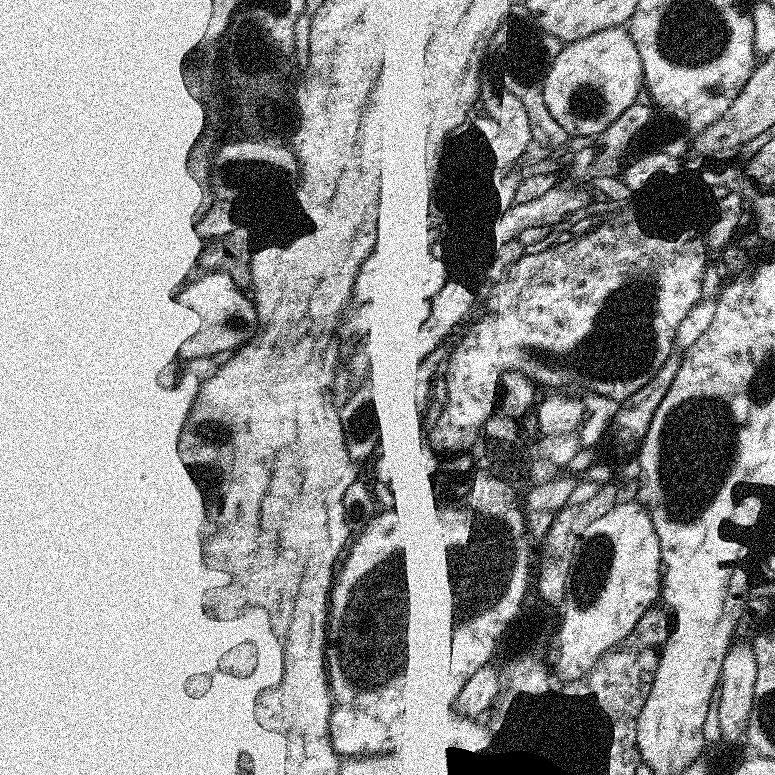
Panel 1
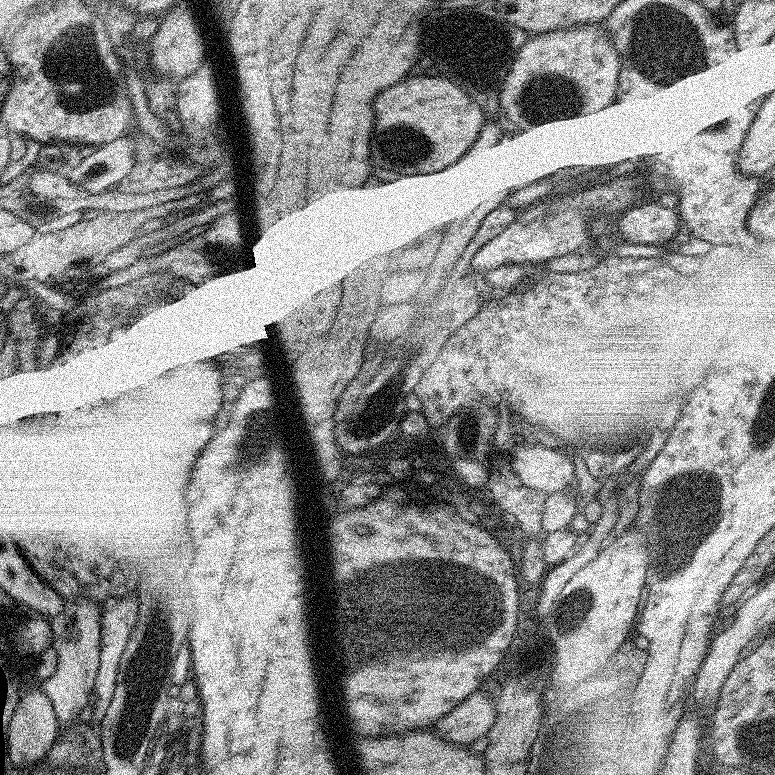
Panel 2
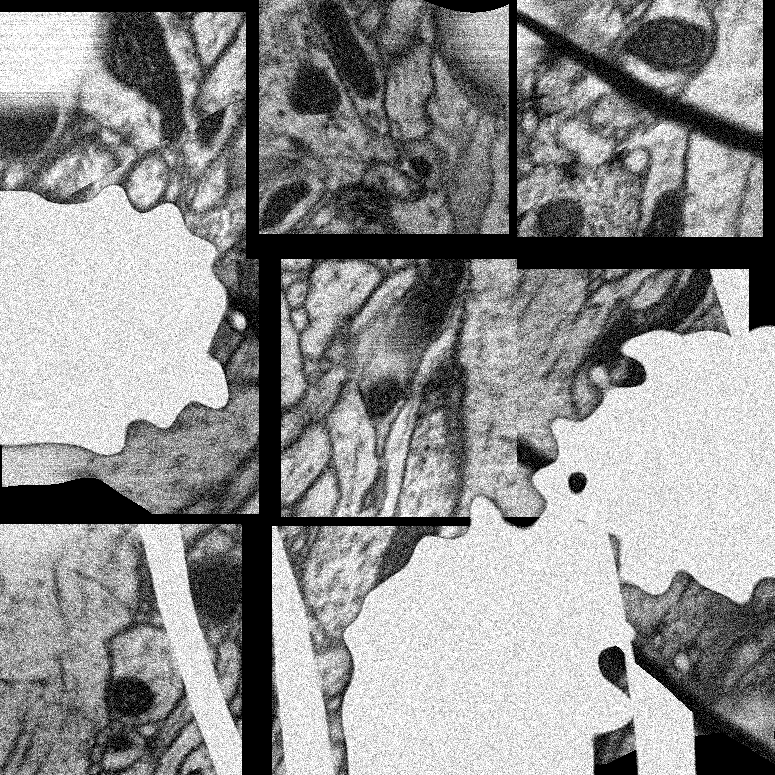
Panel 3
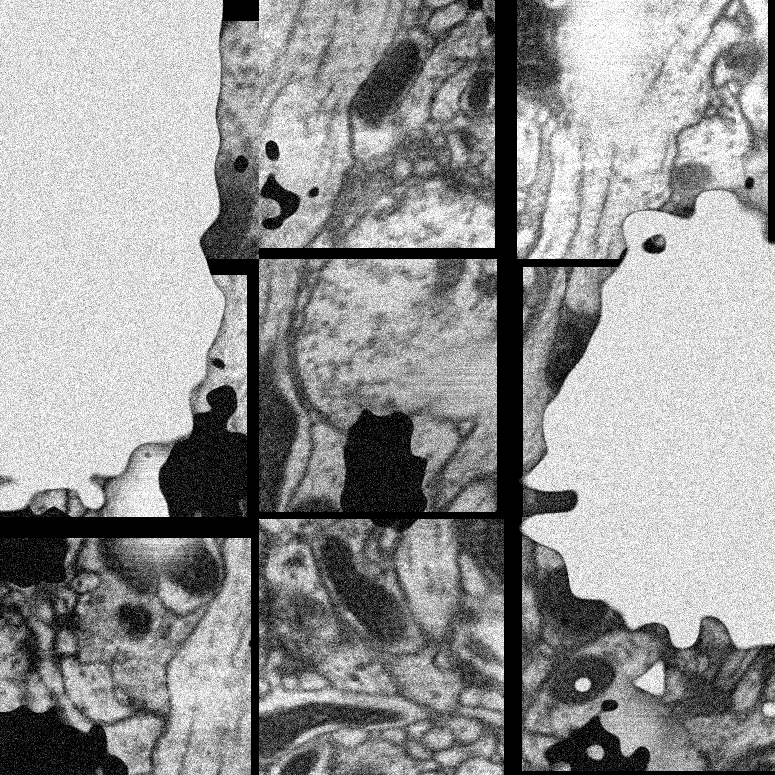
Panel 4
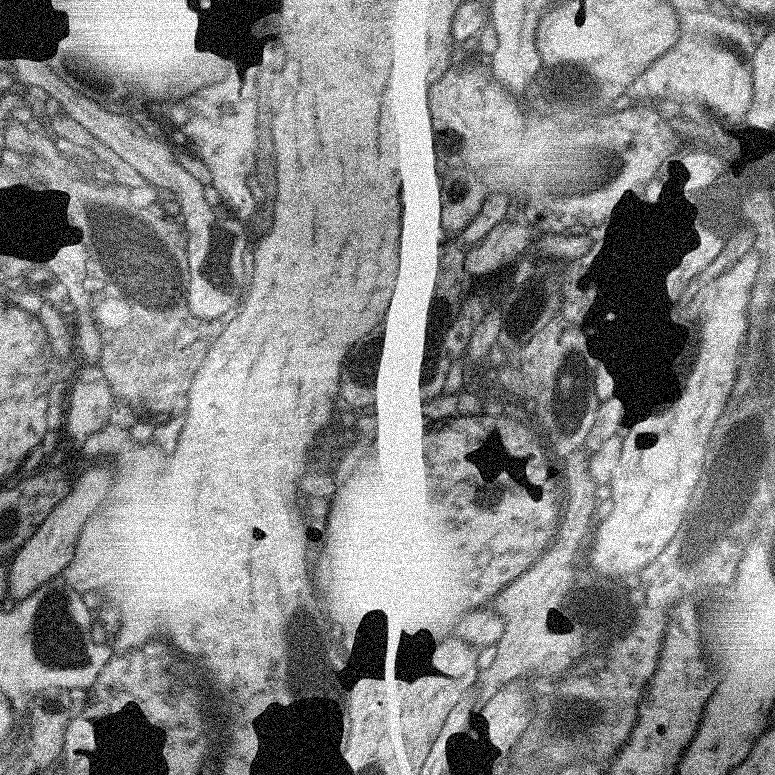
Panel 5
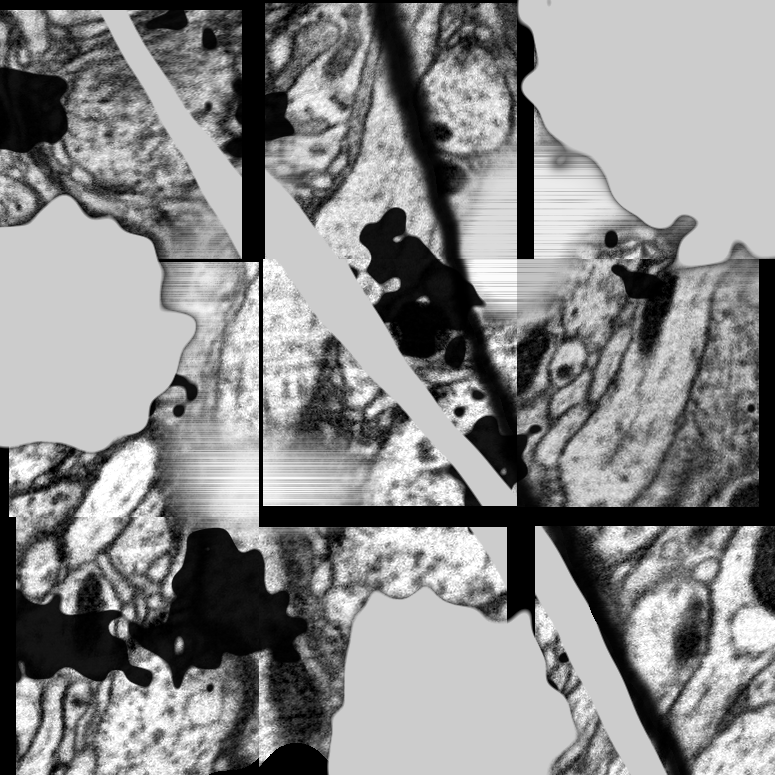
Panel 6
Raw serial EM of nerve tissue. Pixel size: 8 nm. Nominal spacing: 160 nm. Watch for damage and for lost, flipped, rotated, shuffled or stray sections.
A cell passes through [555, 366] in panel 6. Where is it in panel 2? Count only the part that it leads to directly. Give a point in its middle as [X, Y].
[546, 469]

